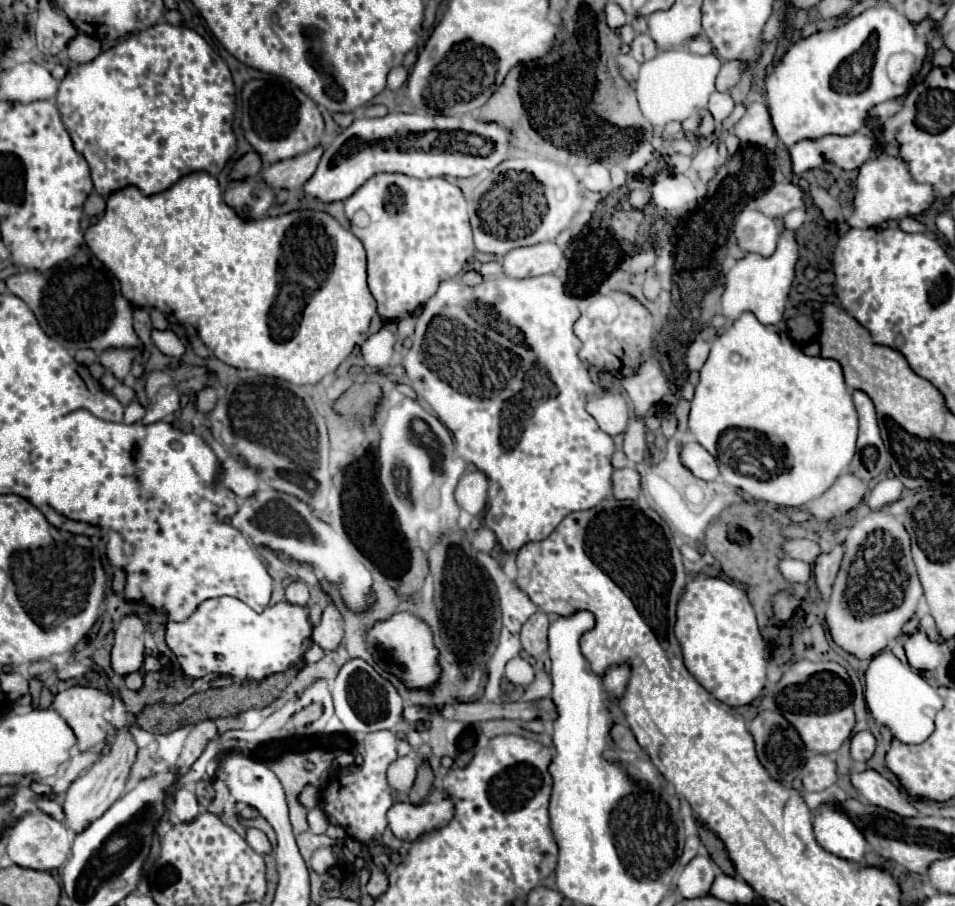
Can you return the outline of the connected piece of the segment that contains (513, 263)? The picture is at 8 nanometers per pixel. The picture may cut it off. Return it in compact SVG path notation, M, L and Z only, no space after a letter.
M545 241L505 253L501 257L501 265L509 277L535 277L553 273L563 257L565 255L555 241Z

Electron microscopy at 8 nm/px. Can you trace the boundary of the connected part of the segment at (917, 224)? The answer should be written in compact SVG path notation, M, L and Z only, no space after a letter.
M901 219L899 229L907 231L907 233L927 233L927 227L917 219Z

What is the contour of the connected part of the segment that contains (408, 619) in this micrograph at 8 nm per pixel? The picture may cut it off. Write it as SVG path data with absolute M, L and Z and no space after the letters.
M397 611L389 619L375 621L367 629L365 649L371 653L377 669L395 675L407 689L433 691L441 679L443 669L439 663L439 649L433 643L433 631L427 621L409 611Z

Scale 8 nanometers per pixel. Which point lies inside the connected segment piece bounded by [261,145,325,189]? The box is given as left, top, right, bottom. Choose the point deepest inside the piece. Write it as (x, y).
(295, 172)

